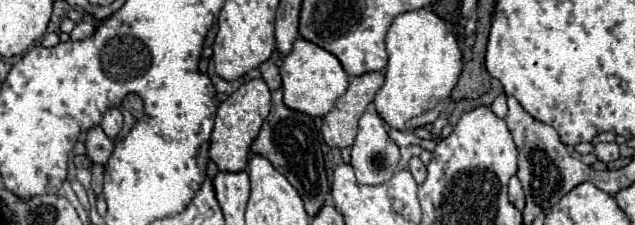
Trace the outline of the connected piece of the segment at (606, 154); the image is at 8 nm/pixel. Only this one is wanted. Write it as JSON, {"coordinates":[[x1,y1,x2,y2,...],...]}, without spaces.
{"coordinates":[[596,143,594,155,604,163,614,161,614,159,618,159,618,145,616,143]]}

